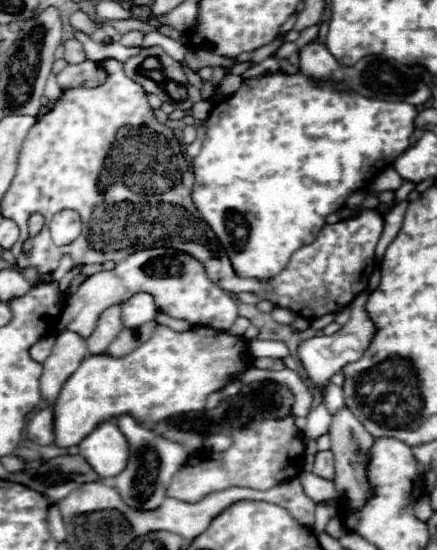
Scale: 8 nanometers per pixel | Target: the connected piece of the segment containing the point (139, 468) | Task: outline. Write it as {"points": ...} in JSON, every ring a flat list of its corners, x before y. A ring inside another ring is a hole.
{"points":[[129,415,119,417,117,425,123,431,123,435,129,439,131,459,129,459,127,469,113,479,113,487,121,493,121,499,129,507,141,509,141,511,157,509,165,499,165,491,169,487,169,481,173,479,177,469,181,469,181,465,185,465,189,455,179,443,173,443,173,441,169,441,165,437,157,437,153,431,143,429,137,423,137,419,133,419]]}

